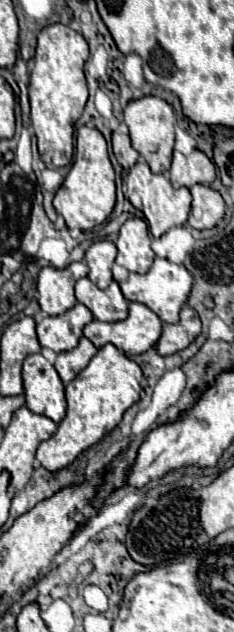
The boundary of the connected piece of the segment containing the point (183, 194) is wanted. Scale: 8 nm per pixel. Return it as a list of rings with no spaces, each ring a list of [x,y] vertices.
[[[143,157],[129,171],[125,183],[127,183],[127,199],[139,211],[143,211],[143,215],[145,215],[145,219],[149,223],[149,231],[153,233],[153,237],[161,237],[171,227],[179,227],[179,225],[187,223],[189,207],[191,207],[191,193],[189,193],[189,189],[185,189],[185,187],[175,189],[165,175],[151,173],[151,169],[149,169],[149,165],[147,165],[147,161]]]

